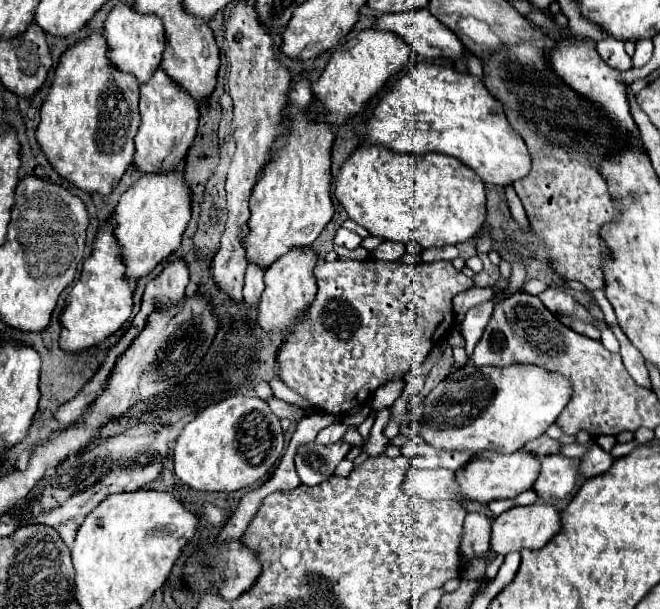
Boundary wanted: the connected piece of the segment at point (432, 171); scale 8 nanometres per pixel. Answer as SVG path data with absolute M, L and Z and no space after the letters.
M363 145L341 165L333 195L349 219L387 241L417 241L423 249L473 239L485 221L485 185L459 159L429 153L395 153L383 145Z

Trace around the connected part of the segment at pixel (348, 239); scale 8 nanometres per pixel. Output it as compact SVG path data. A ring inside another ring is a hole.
M339 227L333 241L335 241L335 245L343 245L343 247L347 247L347 249L355 249L355 247L359 247L361 237L359 237L357 233L345 229L345 227Z

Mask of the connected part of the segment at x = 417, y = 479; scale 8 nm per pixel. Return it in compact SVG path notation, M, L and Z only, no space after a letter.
M411 467L403 481L403 491L407 495L415 495L421 499L455 499L463 501L463 497L457 495L457 483L455 475L447 469L433 469L423 471L417 467Z

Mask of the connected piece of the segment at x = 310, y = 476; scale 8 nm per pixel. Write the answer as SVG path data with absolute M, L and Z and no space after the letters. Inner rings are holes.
M345 441L329 443L329 445L317 445L317 443L305 443L297 447L295 453L295 467L305 485L319 485L329 475L333 475L339 461L347 455L351 447Z

